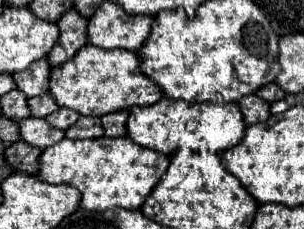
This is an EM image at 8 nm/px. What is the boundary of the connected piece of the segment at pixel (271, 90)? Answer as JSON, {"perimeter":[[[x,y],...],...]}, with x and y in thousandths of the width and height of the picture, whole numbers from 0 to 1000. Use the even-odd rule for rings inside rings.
{"perimeter":[[[882,362],[868,380],[855,380],[855,397],[842,397],[842,415],[855,415],[855,432],[895,450],[895,441],[914,441],[914,432],[934,432],[934,397],[908,371],[908,362]]]}

